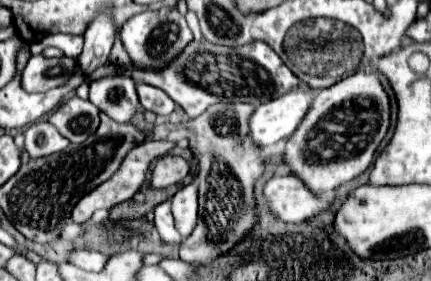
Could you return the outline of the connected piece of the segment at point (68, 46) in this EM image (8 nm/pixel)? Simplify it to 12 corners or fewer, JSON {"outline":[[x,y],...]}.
{"outline":[[48,35],[32,43],[30,51],[40,53],[50,45],[62,49],[66,57],[78,57],[84,37]]}

